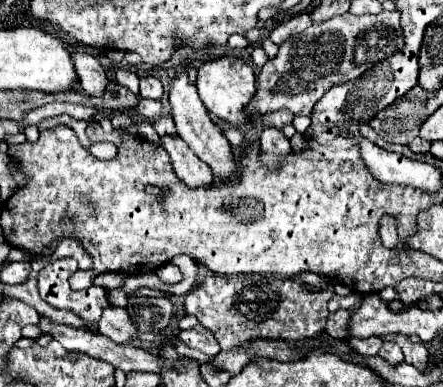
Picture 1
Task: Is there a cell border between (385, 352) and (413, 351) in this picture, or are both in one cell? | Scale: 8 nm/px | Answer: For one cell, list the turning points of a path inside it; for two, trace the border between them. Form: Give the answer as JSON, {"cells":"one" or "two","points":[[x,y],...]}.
{"cells":"two","points":[[383,341],[395,342],[396,344],[398,344],[398,346],[400,346],[400,348],[402,349],[405,361]]}

